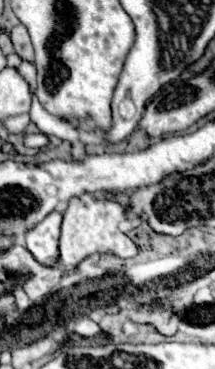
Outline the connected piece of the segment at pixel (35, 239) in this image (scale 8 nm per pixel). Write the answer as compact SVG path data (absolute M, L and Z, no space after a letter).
M58 214L48 216L34 230L26 232L22 244L42 266L56 266L60 260L60 218Z

